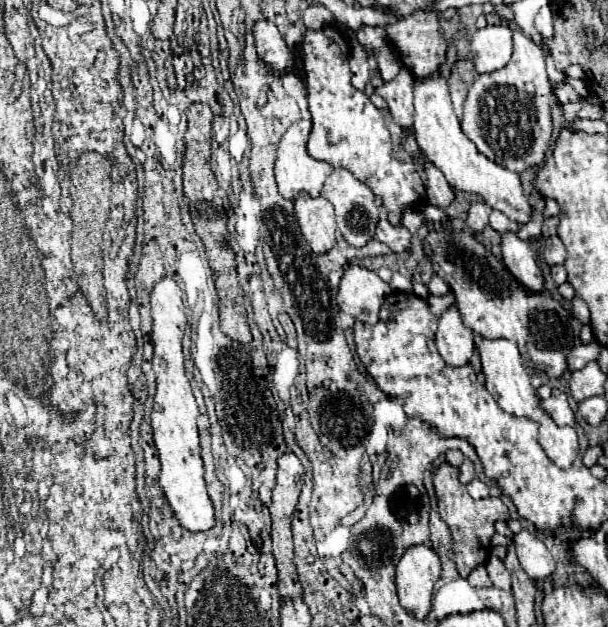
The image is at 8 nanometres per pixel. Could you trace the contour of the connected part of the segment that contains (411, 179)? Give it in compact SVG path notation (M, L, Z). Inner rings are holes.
M259 20L253 26L253 36L255 36L255 46L257 46L257 54L259 58L271 66L275 76L285 76L291 72L303 72L305 76L305 86L307 86L307 100L309 100L309 112L313 118L313 128L309 134L309 142L307 142L307 152L315 158L315 160L325 160L335 168L347 168L351 170L361 182L365 182L367 186L371 186L371 190L383 200L383 208L389 210L387 212L387 220L391 224L399 224L401 222L401 214L403 208L413 204L413 202L423 202L425 196L425 186L415 170L413 162L399 162L393 156L391 150L391 136L389 130L385 126L383 114L373 106L373 102L359 90L355 90L351 86L351 70L349 70L349 56L351 56L351 44L349 38L345 34L339 32L339 26L327 26L323 30L307 30L299 48L299 54L295 54L293 50L289 50L289 46L285 44L283 36L279 34L277 26L273 22L267 20Z

